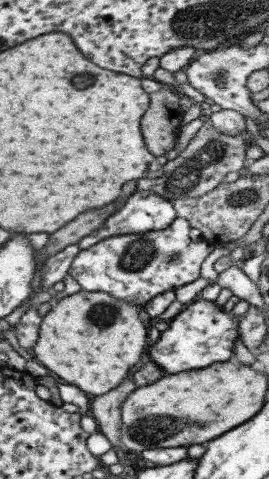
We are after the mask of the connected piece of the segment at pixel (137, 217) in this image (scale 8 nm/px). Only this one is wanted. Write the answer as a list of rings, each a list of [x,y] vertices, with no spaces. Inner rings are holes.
[[[149,191],[133,193],[125,205],[111,217],[107,217],[89,235],[78,241],[80,251],[94,243],[121,234],[143,233],[159,230],[169,225],[176,218],[171,201]]]

